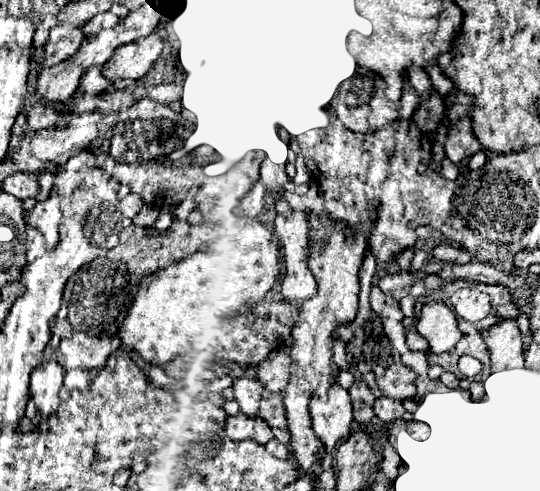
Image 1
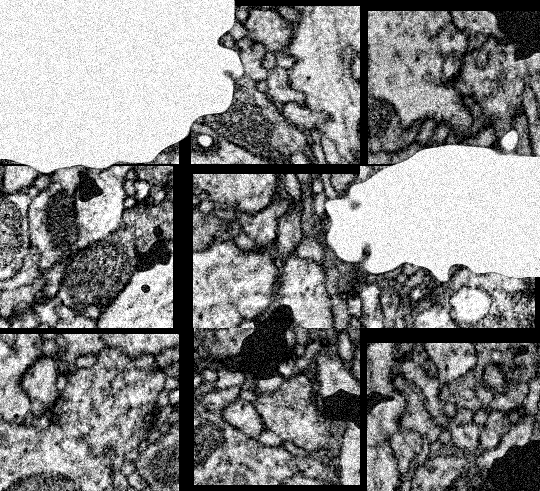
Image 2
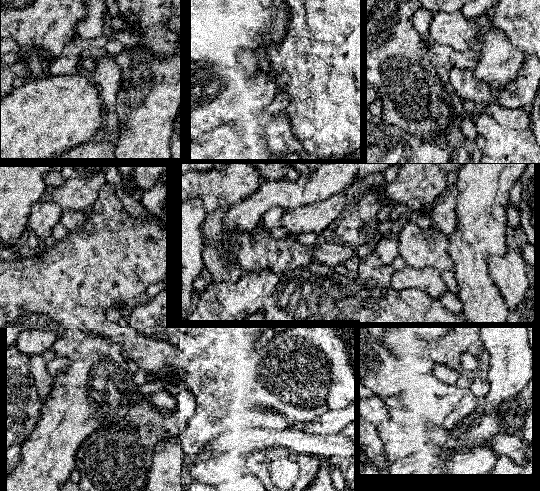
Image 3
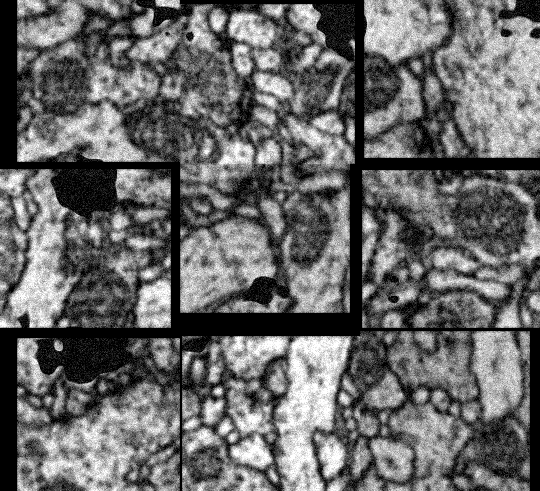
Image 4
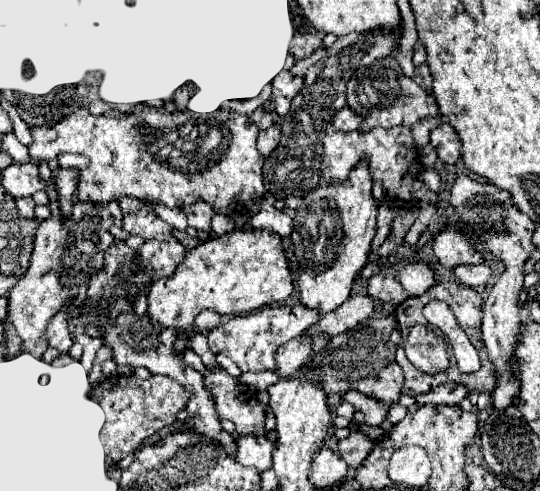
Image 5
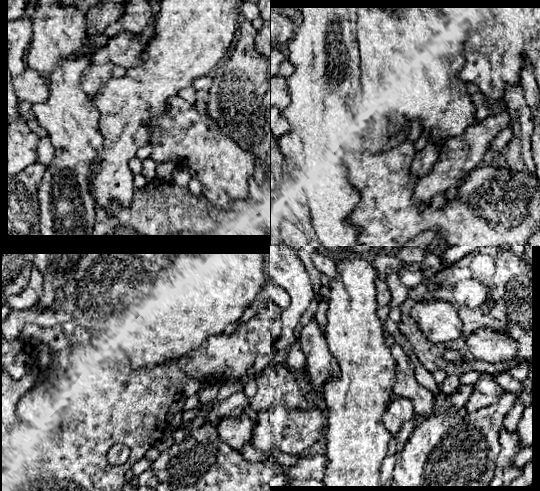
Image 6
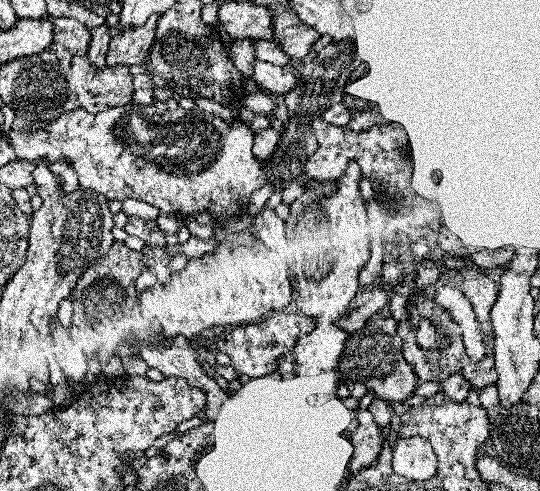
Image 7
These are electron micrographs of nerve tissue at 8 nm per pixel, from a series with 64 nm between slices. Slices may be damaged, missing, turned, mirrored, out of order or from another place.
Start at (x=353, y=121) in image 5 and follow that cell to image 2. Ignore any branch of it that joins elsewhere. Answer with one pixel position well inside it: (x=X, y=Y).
(x=304, y=117)

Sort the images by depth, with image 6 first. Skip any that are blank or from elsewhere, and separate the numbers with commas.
6, 2, 1, 3, 4, 7, 5

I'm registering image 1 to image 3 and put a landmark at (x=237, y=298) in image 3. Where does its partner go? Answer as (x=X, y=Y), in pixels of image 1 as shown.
(x=53, y=146)

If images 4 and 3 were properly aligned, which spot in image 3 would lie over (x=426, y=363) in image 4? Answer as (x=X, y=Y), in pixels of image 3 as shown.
(x=424, y=338)

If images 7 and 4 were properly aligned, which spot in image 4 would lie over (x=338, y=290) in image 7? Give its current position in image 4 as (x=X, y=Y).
(x=325, y=274)

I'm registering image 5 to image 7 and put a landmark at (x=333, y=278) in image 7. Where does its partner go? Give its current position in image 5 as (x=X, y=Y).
(x=330, y=278)

